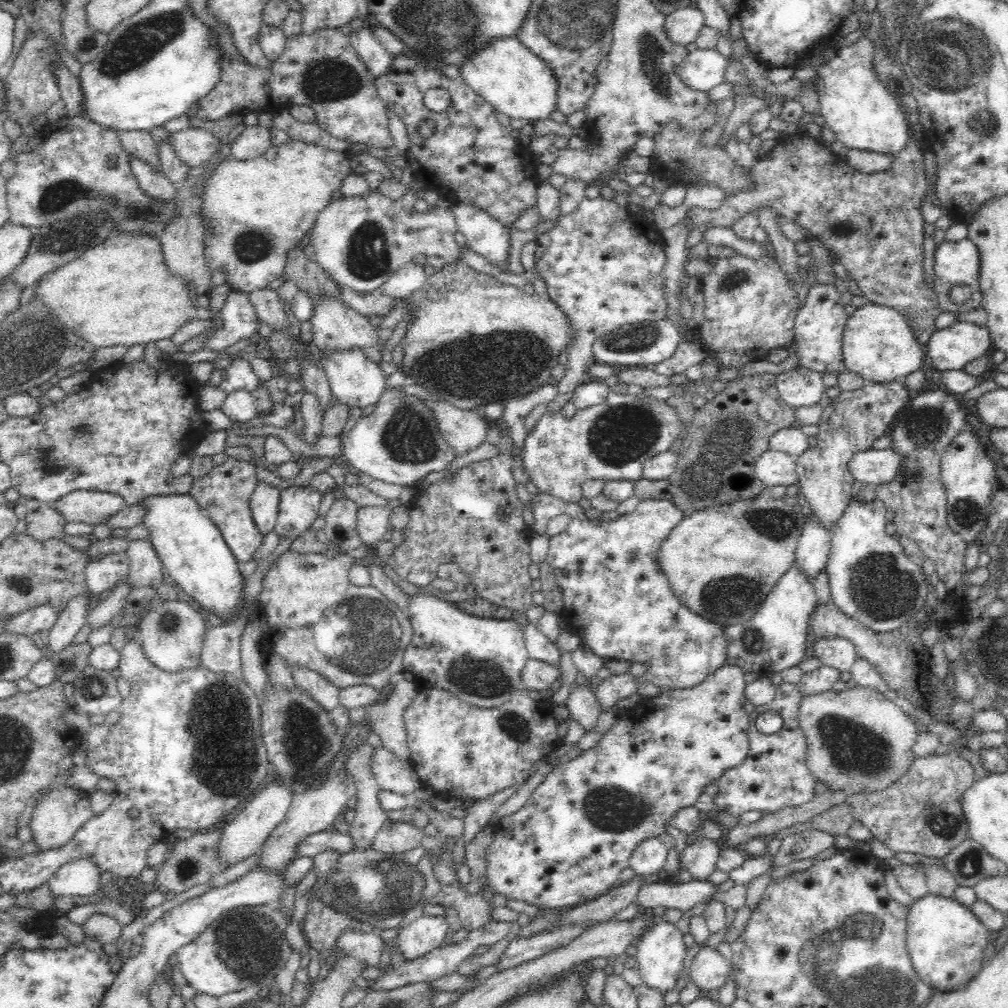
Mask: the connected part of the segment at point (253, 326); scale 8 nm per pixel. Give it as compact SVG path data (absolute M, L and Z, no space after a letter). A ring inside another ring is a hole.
M231 292L220 312L222 328L206 342L206 349L224 351L244 339L255 339L260 321L248 293Z

